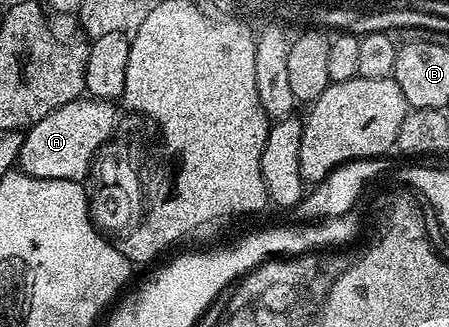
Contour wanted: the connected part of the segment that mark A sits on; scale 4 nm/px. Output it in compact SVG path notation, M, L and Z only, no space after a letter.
M80 98L45 114L45 118L41 118L41 122L32 124L30 128L26 129L17 161L18 167L28 176L46 180L82 181L90 173L91 163L94 162L100 149L112 139L109 129L111 129L111 119L116 113L117 108L112 101Z

